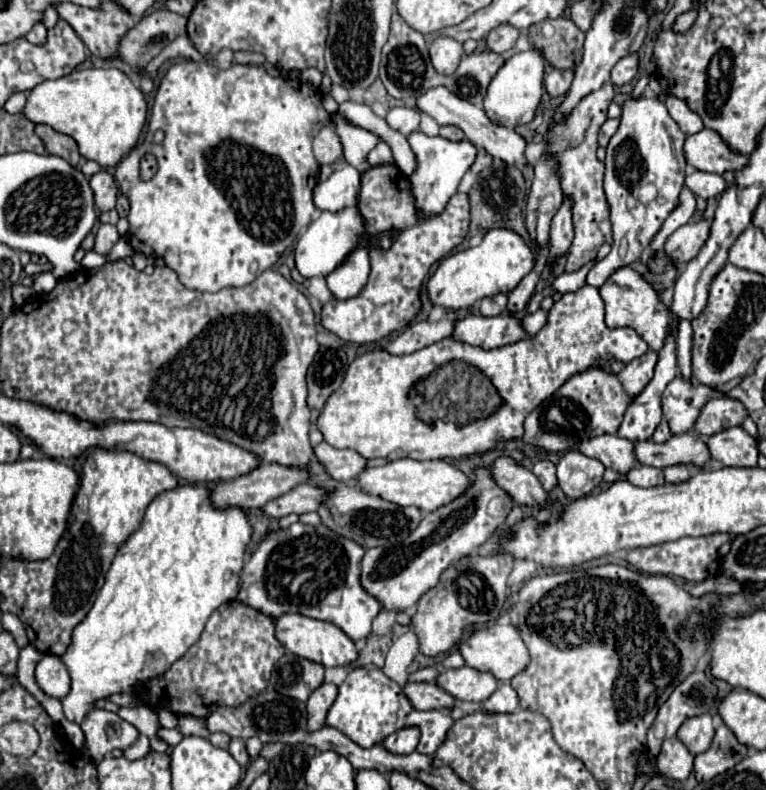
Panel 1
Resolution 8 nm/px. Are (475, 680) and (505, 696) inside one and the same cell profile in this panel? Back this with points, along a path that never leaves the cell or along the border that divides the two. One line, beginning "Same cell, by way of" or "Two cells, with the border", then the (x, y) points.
Two cells, with the border (483, 704), (483, 702), (486, 702), (486, 699), (488, 699), (488, 697), (491, 697), (496, 692), (496, 689), (498, 689), (501, 683)

